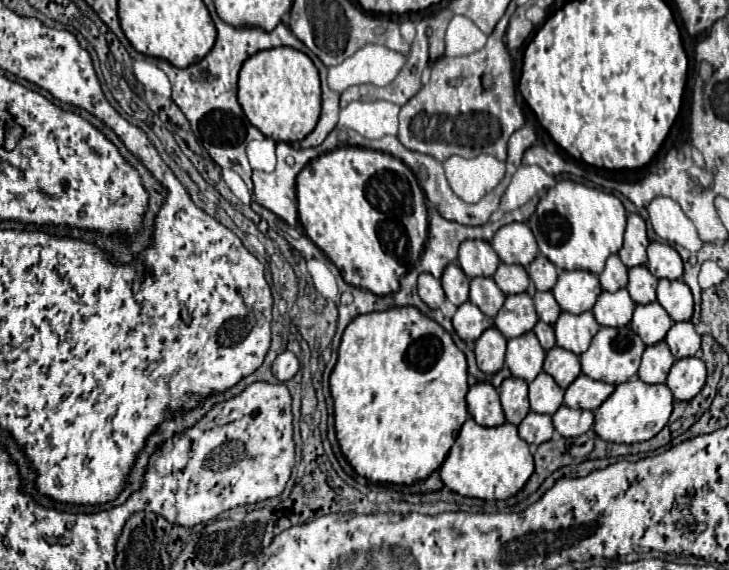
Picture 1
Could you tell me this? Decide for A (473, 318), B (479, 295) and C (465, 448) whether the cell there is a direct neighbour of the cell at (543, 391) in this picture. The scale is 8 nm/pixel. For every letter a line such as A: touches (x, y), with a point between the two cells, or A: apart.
A: apart
B: apart
C: apart

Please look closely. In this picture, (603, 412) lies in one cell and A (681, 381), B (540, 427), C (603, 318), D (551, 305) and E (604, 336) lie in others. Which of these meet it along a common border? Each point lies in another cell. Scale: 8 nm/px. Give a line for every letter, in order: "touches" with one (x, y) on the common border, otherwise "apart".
A: touches (671, 391)
B: apart
C: apart
D: apart
E: touches (625, 380)

